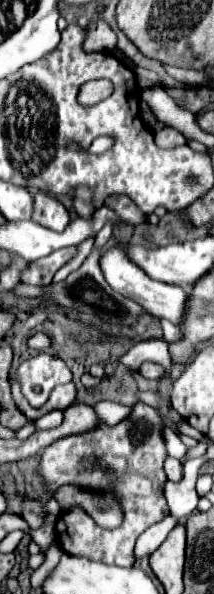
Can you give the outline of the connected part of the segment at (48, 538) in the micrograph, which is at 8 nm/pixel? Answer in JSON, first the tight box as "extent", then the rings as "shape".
{"extent":[28,520,56,552],"shape":[[[56,520],[54,522],[46,522],[42,528],[38,528],[38,530],[28,530],[28,534],[32,536],[32,540],[34,542],[38,542],[40,546],[42,546],[42,552],[46,552],[46,548],[48,548],[48,544],[52,542],[52,538],[56,536]]]}

